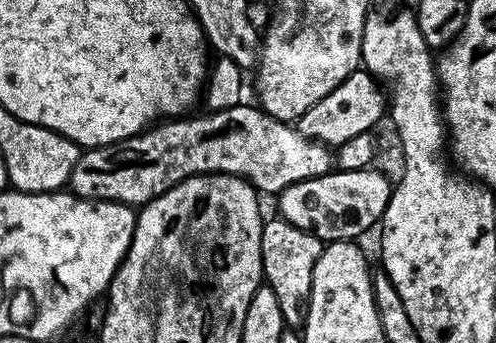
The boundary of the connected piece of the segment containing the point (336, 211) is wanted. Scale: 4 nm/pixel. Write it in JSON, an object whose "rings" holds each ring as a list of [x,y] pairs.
{"rings":[[[371,166],[353,170],[336,169],[323,176],[308,178],[305,181],[299,181],[298,184],[289,185],[277,196],[278,213],[286,222],[295,224],[297,228],[310,231],[325,244],[360,239],[361,234],[380,221],[392,194],[392,181],[389,182],[383,173],[373,169],[374,167]]]}

